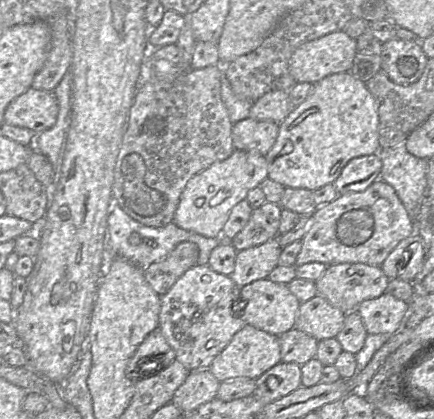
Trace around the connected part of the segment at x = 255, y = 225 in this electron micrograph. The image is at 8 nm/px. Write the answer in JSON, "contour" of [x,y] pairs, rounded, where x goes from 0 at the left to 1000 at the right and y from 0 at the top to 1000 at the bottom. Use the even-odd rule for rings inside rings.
{"contour":[[[611,482],[583,499],[565,542],[532,573],[546,597],[567,597],[601,585],[643,558],[650,494],[643,487]]]}

